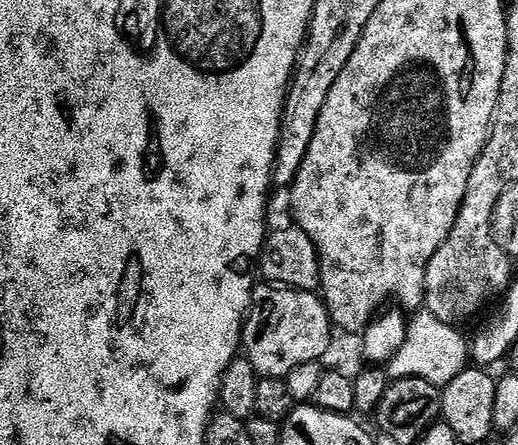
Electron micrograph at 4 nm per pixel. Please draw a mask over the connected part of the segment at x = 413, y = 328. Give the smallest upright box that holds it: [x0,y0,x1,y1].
[387,310,470,386]

